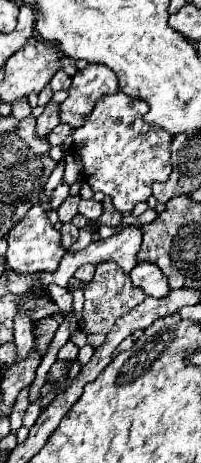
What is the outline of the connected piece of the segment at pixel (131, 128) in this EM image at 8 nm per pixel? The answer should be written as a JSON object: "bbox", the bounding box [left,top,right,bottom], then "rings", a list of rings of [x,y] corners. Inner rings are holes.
{"bbox":[70,92,172,212],"rings":[[[116,92],[100,98],[92,114],[86,118],[86,124],[70,134],[72,148],[82,158],[86,182],[94,192],[110,196],[120,212],[132,212],[138,202],[146,202],[152,196],[152,184],[166,182],[172,172],[172,134],[160,130],[158,126],[148,126],[142,118],[146,112],[148,104],[144,100]]]}

